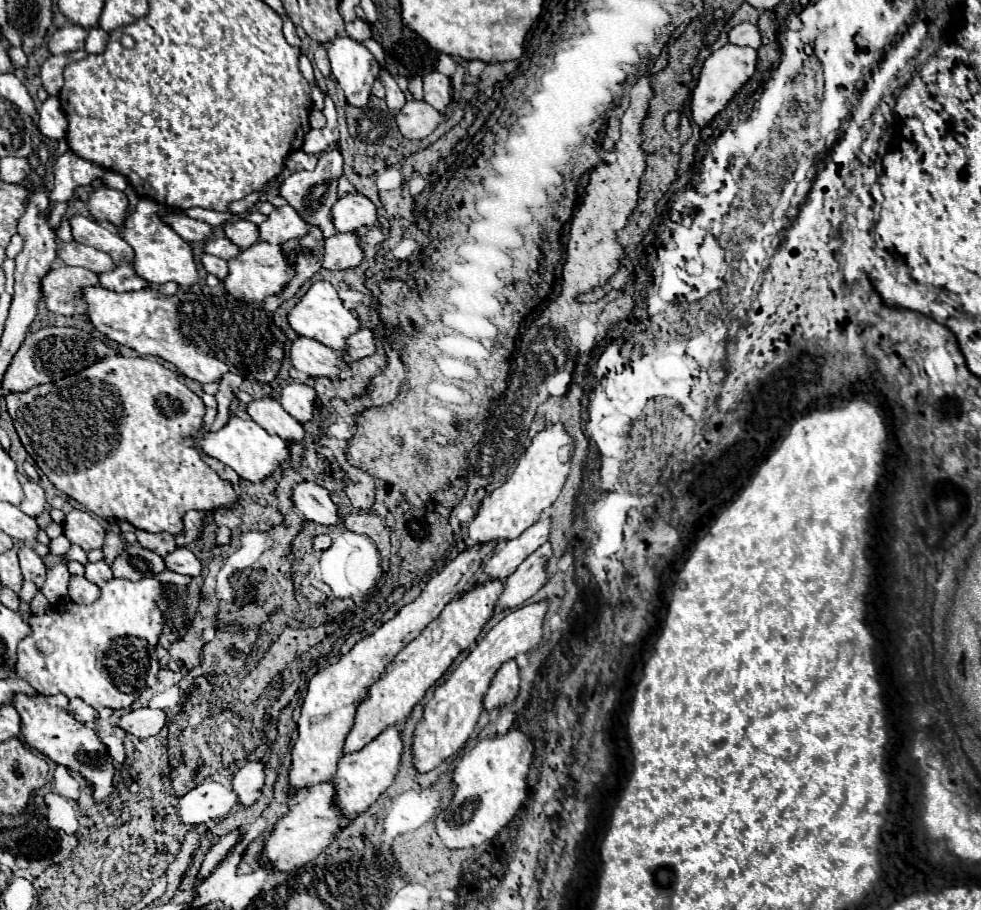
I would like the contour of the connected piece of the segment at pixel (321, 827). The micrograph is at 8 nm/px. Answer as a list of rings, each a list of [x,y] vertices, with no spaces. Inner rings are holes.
[[[320,783],[310,787],[306,797],[302,801],[296,801],[290,805],[290,811],[274,825],[270,837],[264,841],[260,863],[272,865],[272,871],[292,871],[298,867],[304,867],[308,861],[316,859],[334,839],[334,833],[338,831],[342,823],[340,811],[334,807],[334,787],[332,783]]]

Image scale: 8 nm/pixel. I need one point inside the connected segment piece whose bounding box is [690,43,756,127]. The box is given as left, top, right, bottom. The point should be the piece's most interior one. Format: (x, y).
(726, 70)

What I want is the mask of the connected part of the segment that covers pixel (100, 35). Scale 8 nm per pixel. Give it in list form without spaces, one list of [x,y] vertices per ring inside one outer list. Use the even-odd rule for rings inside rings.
[[[92,27],[86,37],[86,51],[88,53],[102,53],[108,43],[108,33],[102,31],[100,27]]]

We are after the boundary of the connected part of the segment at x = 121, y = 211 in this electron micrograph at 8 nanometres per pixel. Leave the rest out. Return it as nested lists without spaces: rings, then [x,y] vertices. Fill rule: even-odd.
[[[98,177],[90,183],[92,193],[88,193],[86,205],[88,211],[92,213],[94,219],[98,221],[110,221],[116,227],[124,223],[126,215],[128,215],[128,199],[122,191],[118,189],[110,189],[104,185],[104,181]]]

